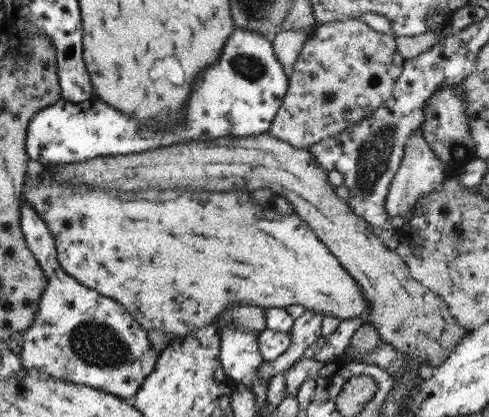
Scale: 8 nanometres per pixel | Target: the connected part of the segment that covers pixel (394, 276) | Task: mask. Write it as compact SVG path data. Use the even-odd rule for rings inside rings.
M269 132L236 137L217 137L212 140L177 142L169 147L157 147L149 150L129 153L125 155L97 156L87 161L43 164L39 173L49 173L49 179L55 179L57 183L77 189L115 189L121 193L137 191L137 189L189 189L189 191L225 192L233 189L255 190L267 187L273 191L273 196L282 197L290 203L301 221L309 225L309 229L315 233L325 247L335 256L335 259L345 268L351 278L357 282L363 298L369 304L369 316L367 321L371 323L379 338L385 344L392 346L397 352L408 357L414 357L421 361L421 366L429 366L431 369L442 363L444 357L450 354L450 349L458 343L465 331L447 313L449 309L439 296L427 289L422 283L413 279L408 272L405 262L393 251L389 250L379 239L378 231L361 218L353 214L353 210L347 206L345 199L338 198L333 192L333 185L327 179L327 171L323 171L313 162L308 150L296 149L271 136Z

